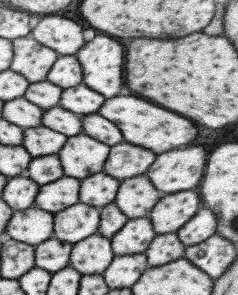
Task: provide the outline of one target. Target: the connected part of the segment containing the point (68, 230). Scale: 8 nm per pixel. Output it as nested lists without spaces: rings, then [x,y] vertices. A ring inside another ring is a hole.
[[[78,202],[54,213],[54,237],[61,242],[76,242],[98,232],[100,209]]]

